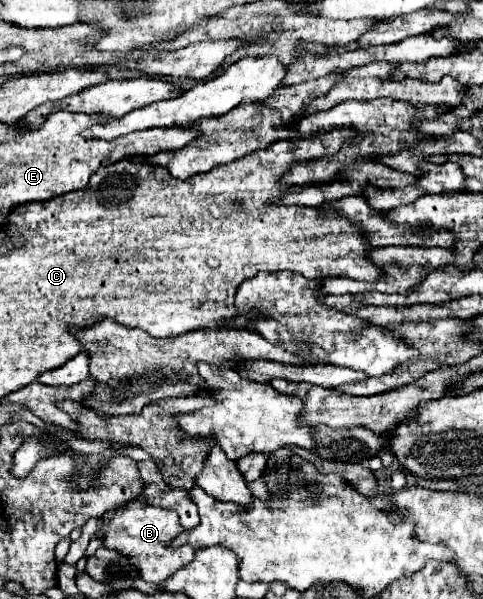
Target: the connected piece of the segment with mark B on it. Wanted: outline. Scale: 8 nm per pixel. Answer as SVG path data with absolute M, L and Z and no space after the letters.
M132 501L118 511L100 539L108 549L118 549L122 555L132 557L132 563L140 569L144 581L162 583L166 577L172 577L172 573L182 569L182 565L188 565L196 553L196 549L190 545L182 545L178 549L170 547L170 541L178 537L178 533L182 533L182 525L178 523L178 515L174 511Z

